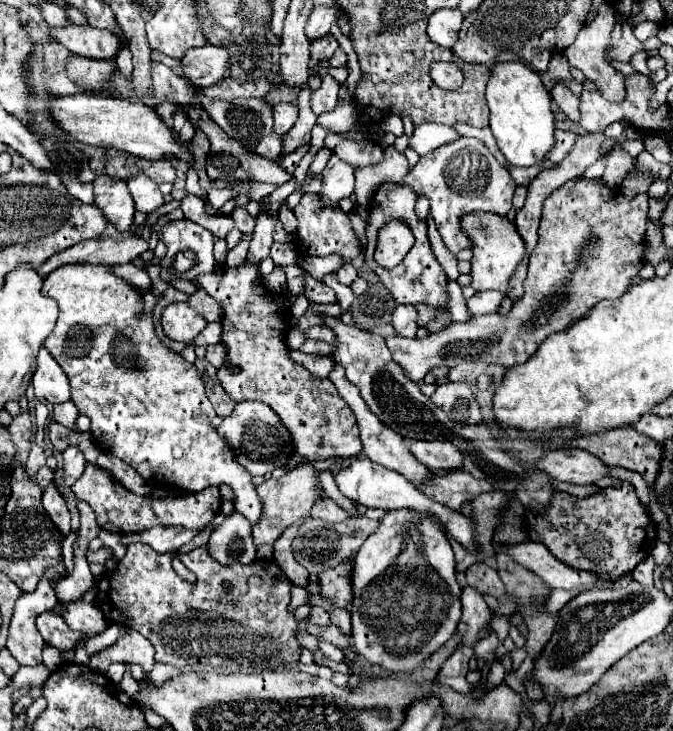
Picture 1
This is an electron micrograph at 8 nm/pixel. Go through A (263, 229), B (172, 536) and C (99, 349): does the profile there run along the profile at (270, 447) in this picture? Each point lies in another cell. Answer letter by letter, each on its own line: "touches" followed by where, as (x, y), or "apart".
A: apart
B: apart
C: touches (232, 452)

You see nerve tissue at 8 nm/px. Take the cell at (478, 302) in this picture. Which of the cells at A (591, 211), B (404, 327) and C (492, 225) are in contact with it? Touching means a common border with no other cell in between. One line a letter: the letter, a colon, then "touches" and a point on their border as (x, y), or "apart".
A: touches (485, 314)
B: apart
C: touches (492, 289)

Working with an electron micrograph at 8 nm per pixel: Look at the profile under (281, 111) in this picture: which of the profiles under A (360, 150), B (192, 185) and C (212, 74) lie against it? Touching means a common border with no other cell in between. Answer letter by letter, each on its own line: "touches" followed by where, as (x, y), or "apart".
A: apart
B: apart
C: apart

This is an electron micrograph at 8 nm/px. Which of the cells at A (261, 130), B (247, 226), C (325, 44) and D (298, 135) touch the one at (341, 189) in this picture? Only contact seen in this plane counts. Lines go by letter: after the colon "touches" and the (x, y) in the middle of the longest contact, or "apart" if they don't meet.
A: apart
B: apart
C: apart
D: apart

